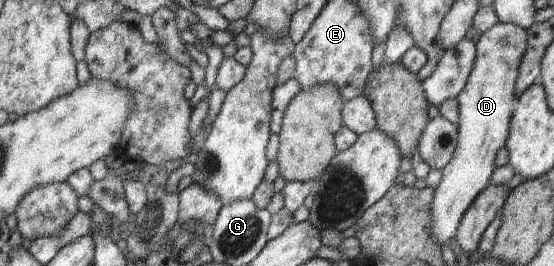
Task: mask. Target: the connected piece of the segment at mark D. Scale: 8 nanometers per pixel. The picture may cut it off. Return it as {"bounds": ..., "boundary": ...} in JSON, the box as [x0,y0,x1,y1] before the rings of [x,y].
{"bounds":[431,23,527,248],"boundary":[[[496,23],[476,44],[476,58],[467,84],[456,100],[459,104],[458,144],[451,161],[441,171],[441,182],[433,190],[431,236],[439,248],[449,245],[467,208],[489,185],[496,169],[497,152],[505,147],[510,134],[511,101],[515,96],[517,68],[527,48],[527,32],[513,23]]]}

